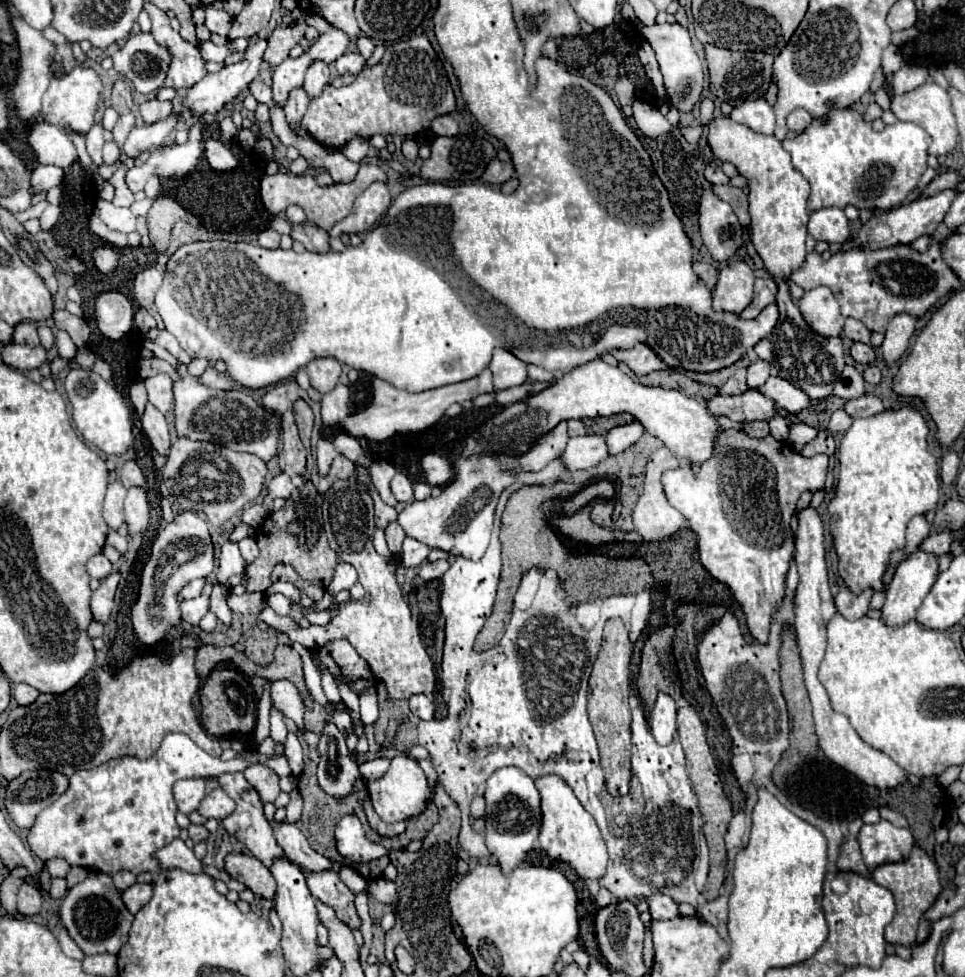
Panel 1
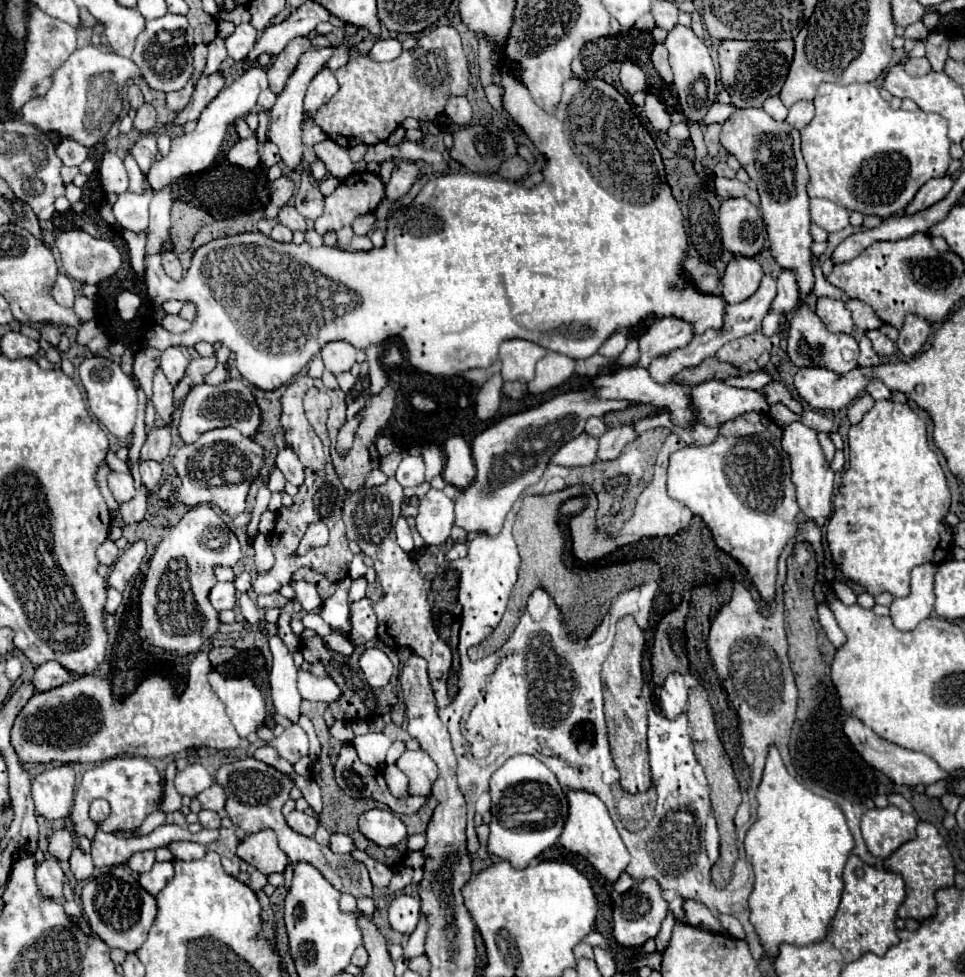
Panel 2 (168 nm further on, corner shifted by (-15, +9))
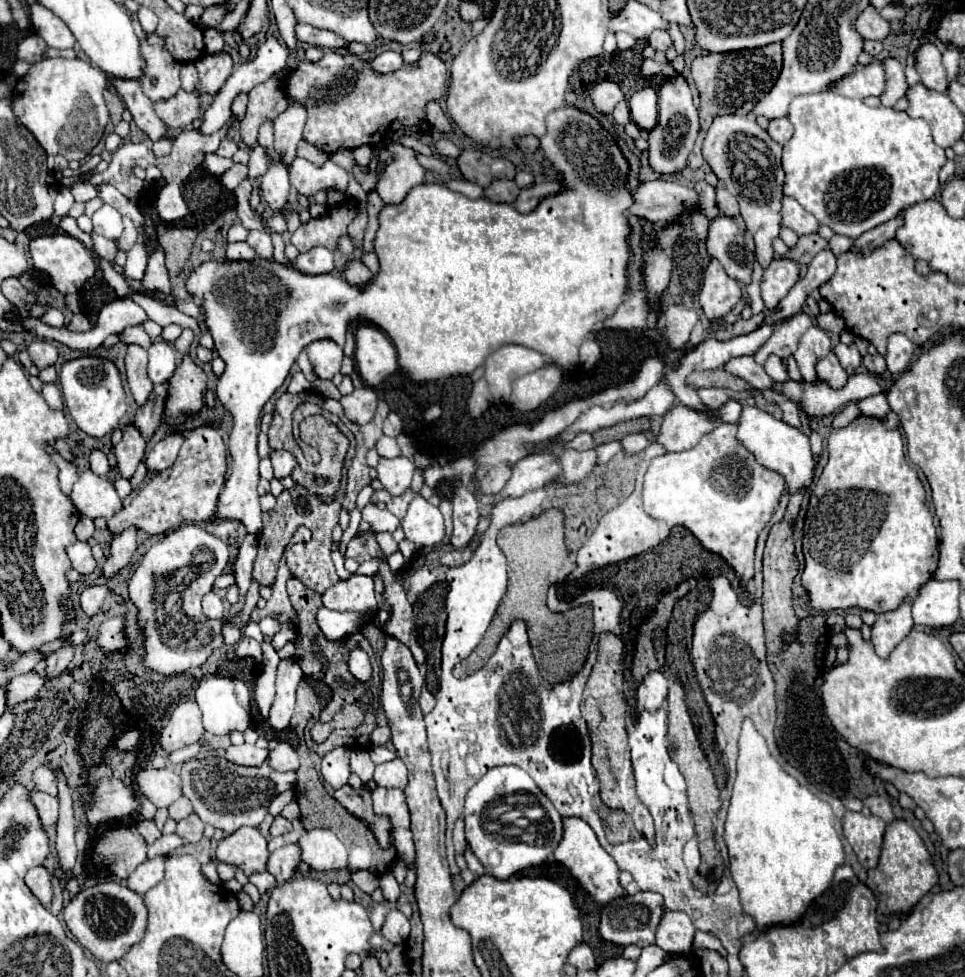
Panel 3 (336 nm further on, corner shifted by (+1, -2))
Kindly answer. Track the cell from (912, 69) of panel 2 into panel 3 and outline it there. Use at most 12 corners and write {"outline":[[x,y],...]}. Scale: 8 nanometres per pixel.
{"outline":[[886,58],[886,90],[880,100],[894,106],[908,90],[904,66]]}

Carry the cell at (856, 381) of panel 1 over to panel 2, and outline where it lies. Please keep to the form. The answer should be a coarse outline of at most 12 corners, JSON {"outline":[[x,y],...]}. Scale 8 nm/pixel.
{"outline":[[870,379],[866,391],[874,399],[890,399],[890,389],[880,379]]}

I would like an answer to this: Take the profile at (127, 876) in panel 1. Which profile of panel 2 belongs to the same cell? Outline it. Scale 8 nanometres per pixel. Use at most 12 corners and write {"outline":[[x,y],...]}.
{"outline":[[154,851],[136,853],[128,867],[134,873],[146,873],[154,865]]}

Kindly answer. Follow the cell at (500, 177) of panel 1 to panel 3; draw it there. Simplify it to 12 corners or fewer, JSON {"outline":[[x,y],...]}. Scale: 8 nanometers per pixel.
{"outline":[[494,180],[484,198],[496,204],[514,204],[520,188],[514,180]]}

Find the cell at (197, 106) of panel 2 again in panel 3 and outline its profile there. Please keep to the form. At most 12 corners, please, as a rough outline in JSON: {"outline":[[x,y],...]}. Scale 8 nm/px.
{"outline":[[226,52],[196,60],[200,92],[218,92],[234,70]]}

